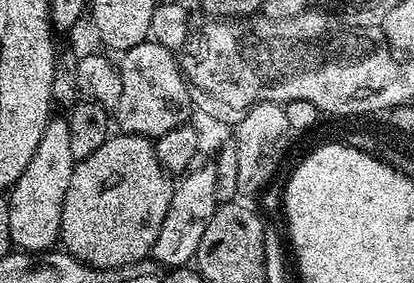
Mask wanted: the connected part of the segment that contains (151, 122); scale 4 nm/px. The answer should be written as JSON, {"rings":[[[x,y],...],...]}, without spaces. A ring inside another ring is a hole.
{"rings":[[[145,40],[139,42],[134,48],[123,51],[119,55],[118,65],[122,76],[122,100],[118,100],[114,111],[114,122],[118,125],[121,134],[141,134],[143,138],[161,138],[166,132],[174,128],[185,125],[188,118],[194,111],[192,100],[192,87],[188,85],[185,71],[180,71],[180,66],[176,63],[177,55],[171,50],[162,48],[162,44]]]}

